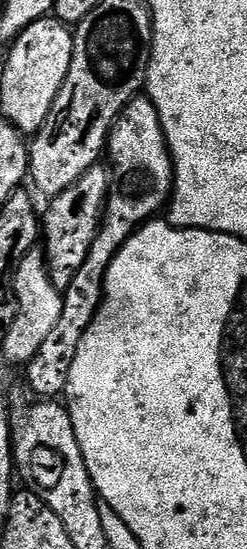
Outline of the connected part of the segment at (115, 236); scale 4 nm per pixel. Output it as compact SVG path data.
M139 94L132 102L126 104L126 109L119 114L116 122L110 131L108 141L108 160L112 165L112 180L110 192L106 196L106 210L102 217L102 225L92 242L92 250L88 250L88 258L84 258L84 266L72 278L70 285L64 289L62 297L62 313L60 322L56 322L52 334L40 346L36 352L36 358L32 358L29 364L25 365L26 380L30 383L30 388L38 398L58 398L65 393L68 386L68 374L72 374L72 362L76 362L76 350L80 342L84 342L84 334L88 326L96 318L96 314L102 305L102 294L106 286L106 271L112 262L112 258L128 242L128 238L133 232L138 231L143 224L153 221L158 211L165 209L170 203L170 197L174 194L174 160L170 157L170 147L166 141L166 135L160 122L160 114L156 106L145 95Z

